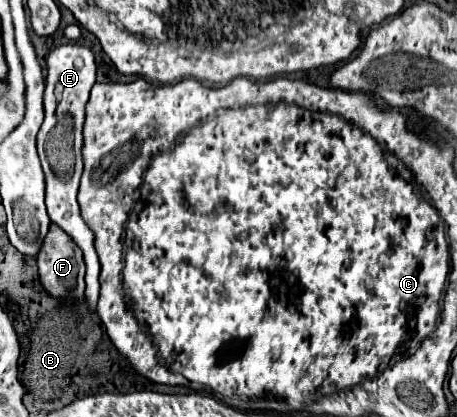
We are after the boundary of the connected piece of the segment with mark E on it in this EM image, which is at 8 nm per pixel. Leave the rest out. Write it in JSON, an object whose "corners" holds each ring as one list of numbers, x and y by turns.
{"corners":[[69,42,63,46,57,46,47,56,47,88,45,88,45,122,37,134,37,150,45,172,47,182,47,212,55,226,59,226,83,252,85,264,87,264,87,304,93,312,99,300,99,260,93,246,93,232,89,226,83,224,83,218,79,216,79,204,77,204,77,190,79,190,79,178,83,172,83,160,81,160,81,130,85,122,85,104,89,100,89,90,95,84,95,58,93,52,87,46,81,46,77,42]]}

